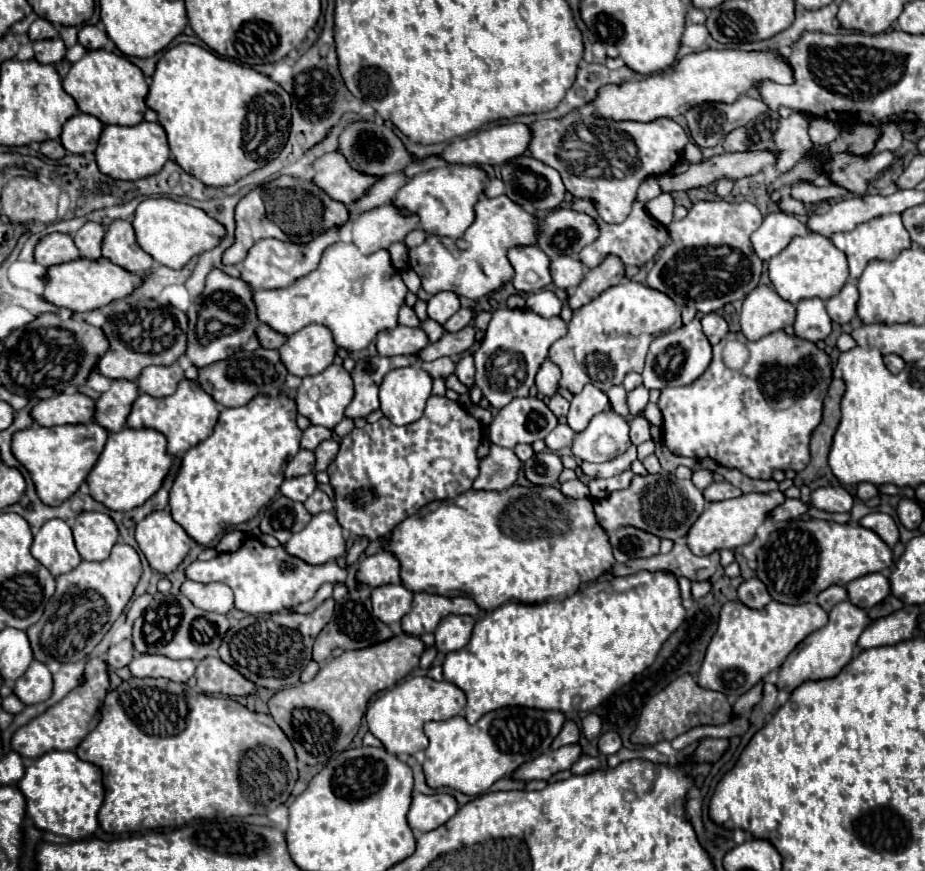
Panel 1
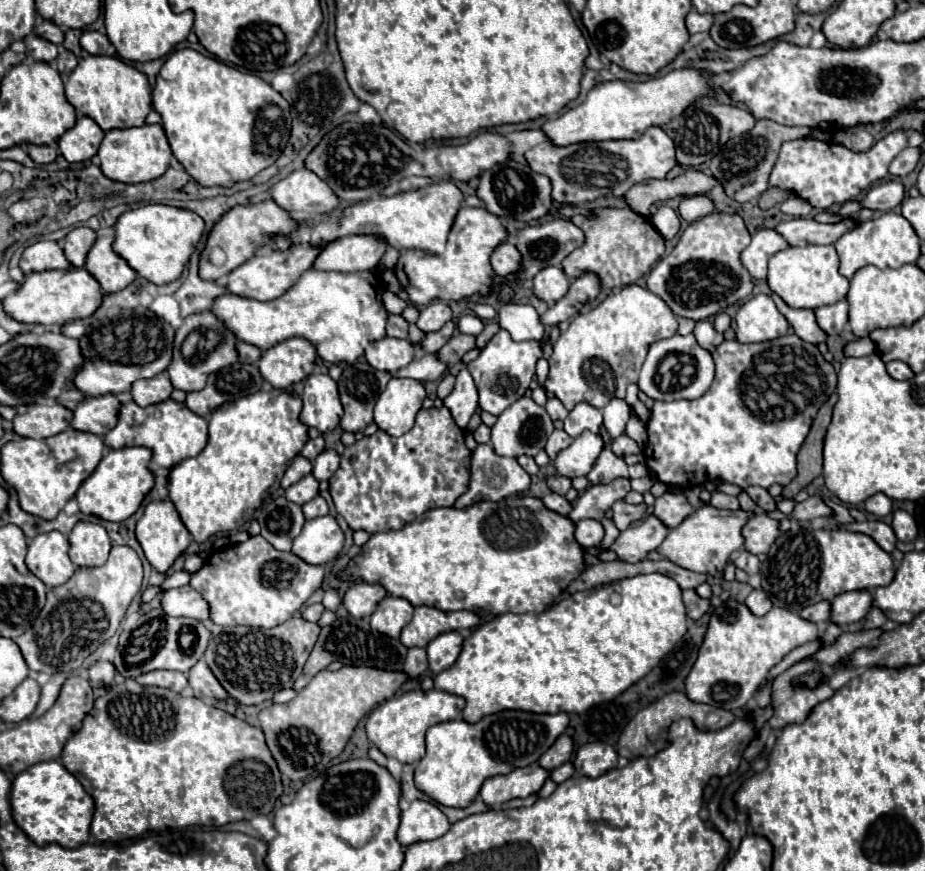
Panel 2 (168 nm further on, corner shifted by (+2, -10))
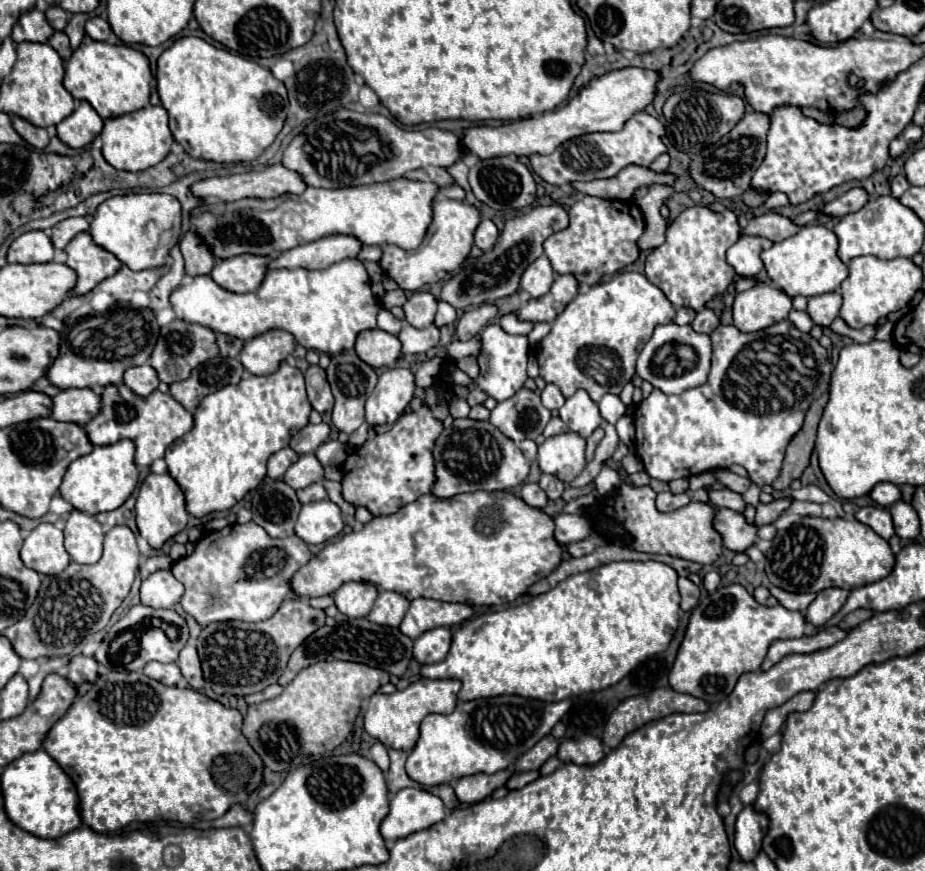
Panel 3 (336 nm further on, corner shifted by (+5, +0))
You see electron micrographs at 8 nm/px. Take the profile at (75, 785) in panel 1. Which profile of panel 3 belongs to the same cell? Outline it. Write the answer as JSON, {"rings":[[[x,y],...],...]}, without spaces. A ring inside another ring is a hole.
{"rings":[[[38,749],[34,753],[24,753],[16,761],[4,767],[2,773],[2,795],[6,815],[20,829],[42,837],[42,839],[58,839],[80,827],[80,811],[78,811],[78,795],[70,777],[44,753]]]}

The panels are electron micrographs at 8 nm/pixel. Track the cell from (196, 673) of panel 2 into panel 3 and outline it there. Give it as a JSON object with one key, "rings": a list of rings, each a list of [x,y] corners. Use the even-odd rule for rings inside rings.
{"rings":[[[186,645],[186,647],[180,651],[180,657],[178,657],[176,663],[178,663],[184,679],[188,681],[188,685],[190,685],[192,689],[204,687],[204,679],[202,679],[202,669],[200,669],[200,659],[198,659],[196,647]]]}

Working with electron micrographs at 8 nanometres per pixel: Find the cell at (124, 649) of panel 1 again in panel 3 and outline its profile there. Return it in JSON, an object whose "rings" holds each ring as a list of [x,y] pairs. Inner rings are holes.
{"rings":[[[76,655],[70,659],[68,663],[68,673],[66,679],[72,685],[80,685],[80,683],[94,683],[98,677],[98,661],[94,657],[84,657],[84,655]]]}

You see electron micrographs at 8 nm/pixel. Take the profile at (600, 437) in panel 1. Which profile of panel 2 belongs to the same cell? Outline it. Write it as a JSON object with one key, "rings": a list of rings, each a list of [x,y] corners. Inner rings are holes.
{"rings":[[[585,431],[567,449],[563,449],[557,455],[555,467],[557,467],[559,475],[565,475],[569,479],[579,477],[579,475],[587,475],[605,445],[607,445],[607,441],[603,439],[601,433]]]}

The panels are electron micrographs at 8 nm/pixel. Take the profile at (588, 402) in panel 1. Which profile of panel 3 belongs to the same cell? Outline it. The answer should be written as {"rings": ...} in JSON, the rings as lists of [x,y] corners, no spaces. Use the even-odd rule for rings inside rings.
{"rings":[[[578,389],[566,403],[560,407],[560,419],[584,439],[592,435],[592,431],[602,423],[598,405],[588,397],[584,389]]]}

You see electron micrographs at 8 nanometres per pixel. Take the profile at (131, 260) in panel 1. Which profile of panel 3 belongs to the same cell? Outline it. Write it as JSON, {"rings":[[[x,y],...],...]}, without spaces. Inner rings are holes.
{"rings":[[[90,233],[76,235],[64,247],[64,253],[64,265],[76,271],[76,285],[72,287],[70,295],[84,295],[92,291],[100,281],[114,275],[122,265],[112,253],[94,245]]]}

